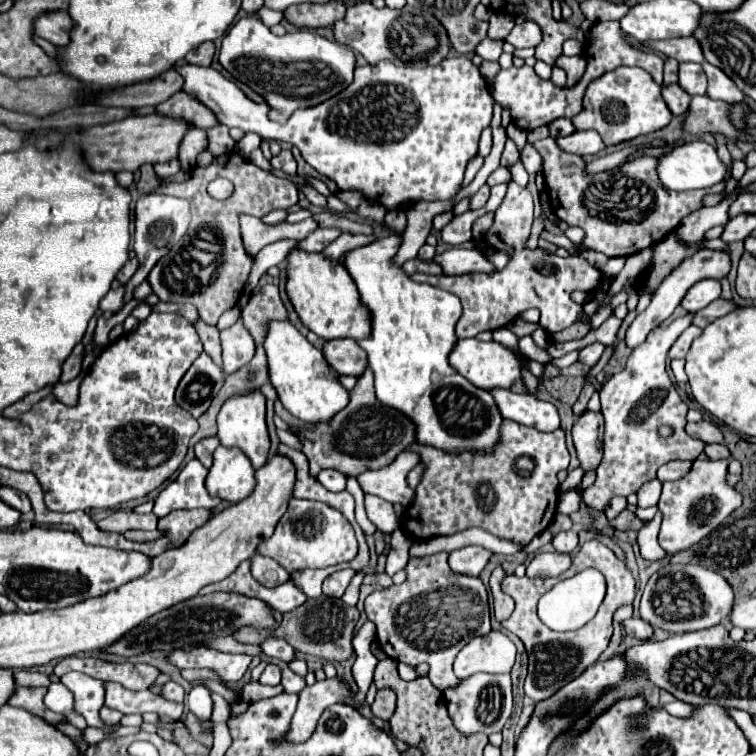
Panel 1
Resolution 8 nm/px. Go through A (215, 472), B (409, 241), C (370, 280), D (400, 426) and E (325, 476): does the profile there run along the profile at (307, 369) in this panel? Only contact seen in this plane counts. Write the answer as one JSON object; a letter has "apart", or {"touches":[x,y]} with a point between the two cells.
{"A":"apart","B":"apart","C":"apart","D":{"touches":[336,413]},"E":"apart"}

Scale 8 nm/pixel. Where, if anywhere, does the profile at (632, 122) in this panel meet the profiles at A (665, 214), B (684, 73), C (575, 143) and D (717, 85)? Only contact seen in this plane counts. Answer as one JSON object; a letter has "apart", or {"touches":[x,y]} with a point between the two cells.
{"A":"apart","B":"apart","C":{"touches":[595,131]},"D":"apart"}

